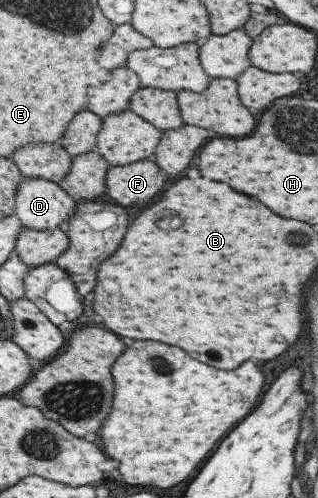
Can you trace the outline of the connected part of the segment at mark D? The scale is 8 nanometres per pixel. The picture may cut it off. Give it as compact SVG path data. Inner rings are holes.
M22 177L16 189L16 213L23 227L35 231L61 228L74 216L75 200L57 183Z

